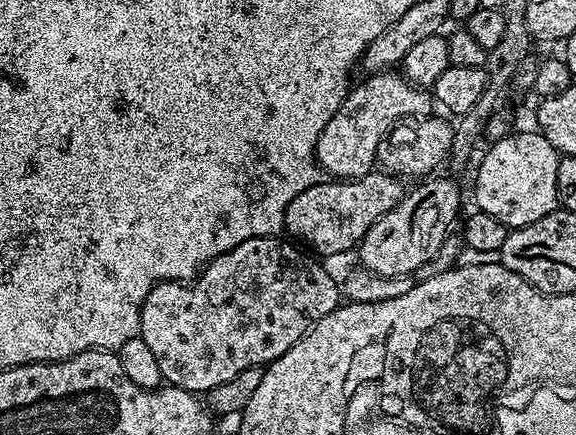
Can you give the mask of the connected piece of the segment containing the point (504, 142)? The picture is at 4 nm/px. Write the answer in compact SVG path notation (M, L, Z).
M514 135L494 140L484 153L475 177L475 204L480 211L497 217L509 229L541 221L543 215L559 207L557 165L559 152L545 142L542 135Z

